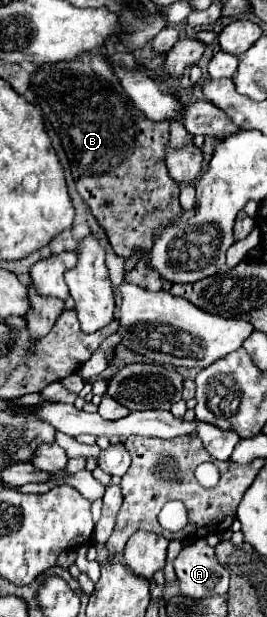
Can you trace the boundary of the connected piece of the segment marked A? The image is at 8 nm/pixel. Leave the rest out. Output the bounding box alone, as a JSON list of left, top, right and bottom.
[173,540,229,598]

